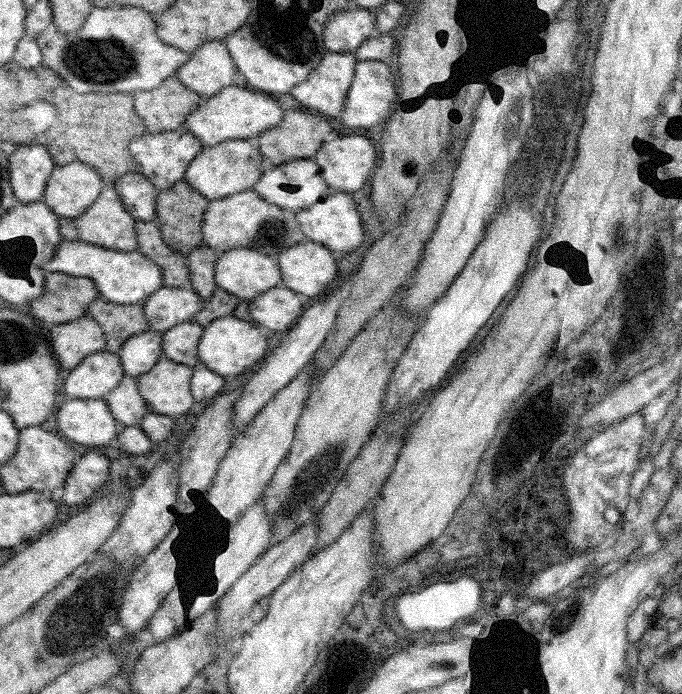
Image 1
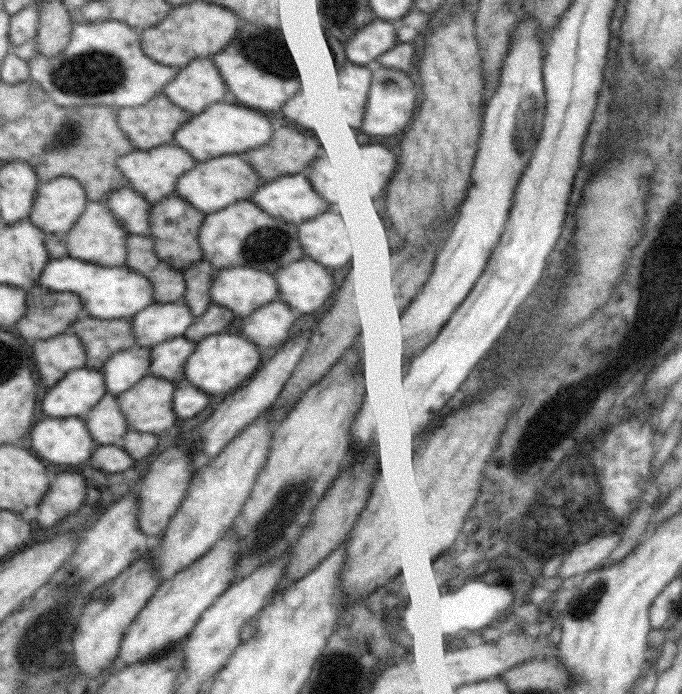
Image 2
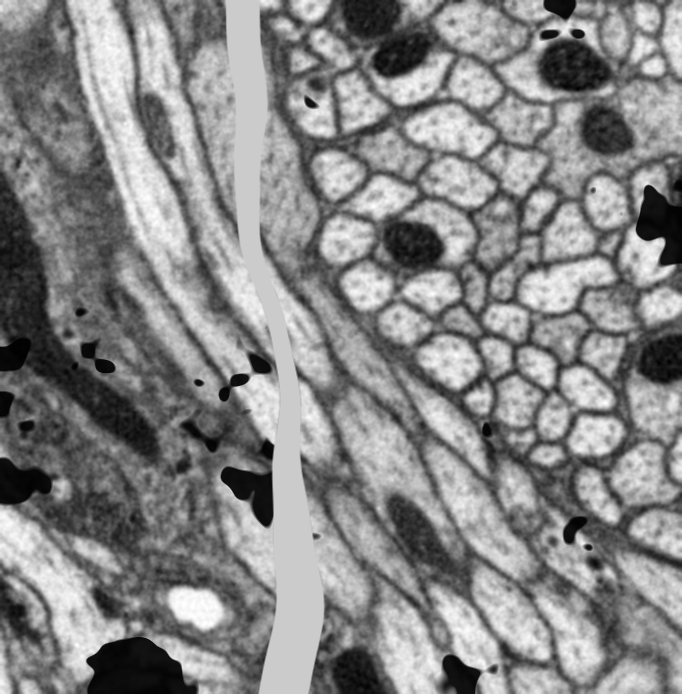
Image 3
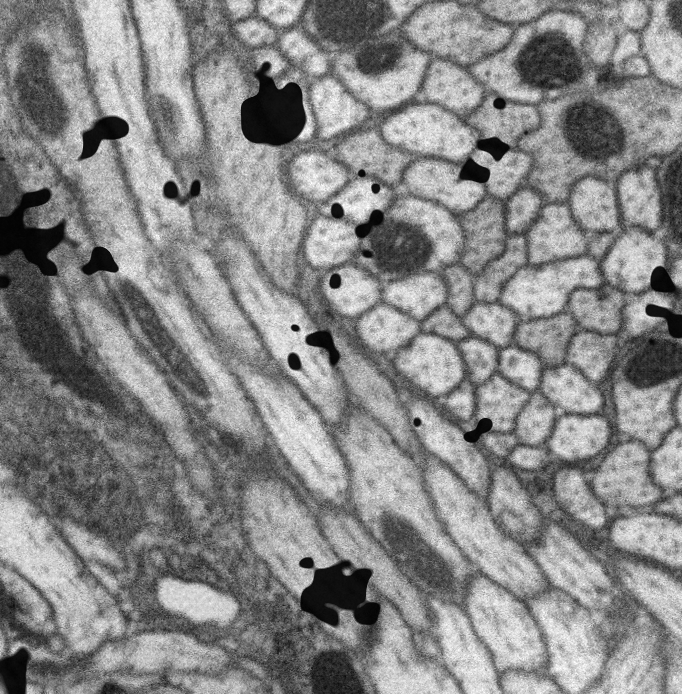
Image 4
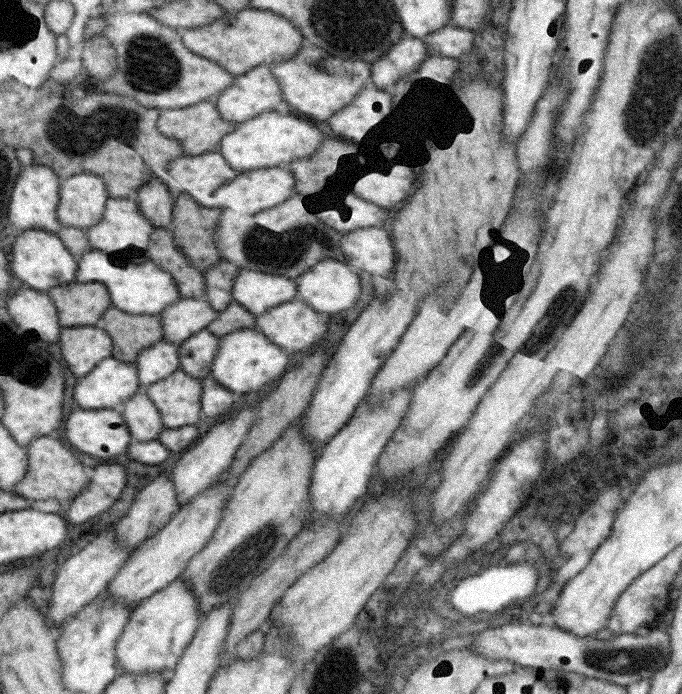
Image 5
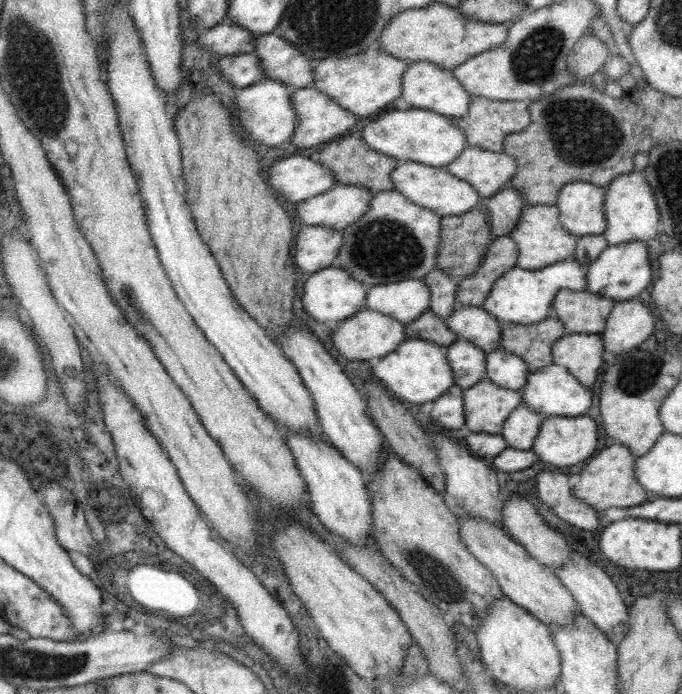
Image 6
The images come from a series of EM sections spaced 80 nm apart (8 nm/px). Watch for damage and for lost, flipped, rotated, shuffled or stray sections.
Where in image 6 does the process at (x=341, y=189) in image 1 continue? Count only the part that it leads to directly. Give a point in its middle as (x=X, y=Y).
(x=297, y=179)

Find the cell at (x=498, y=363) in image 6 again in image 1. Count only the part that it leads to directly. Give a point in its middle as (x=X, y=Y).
(x=141, y=352)

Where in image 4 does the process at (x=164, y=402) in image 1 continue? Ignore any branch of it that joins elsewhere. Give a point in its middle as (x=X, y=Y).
(x=497, y=403)

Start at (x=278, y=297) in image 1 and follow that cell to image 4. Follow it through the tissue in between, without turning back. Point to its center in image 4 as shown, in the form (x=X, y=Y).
(x=383, y=330)

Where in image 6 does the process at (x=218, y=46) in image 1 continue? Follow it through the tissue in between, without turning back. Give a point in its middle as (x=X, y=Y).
(x=424, y=86)

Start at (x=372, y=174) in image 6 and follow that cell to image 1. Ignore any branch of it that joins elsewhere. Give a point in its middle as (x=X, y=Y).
(x=299, y=137)

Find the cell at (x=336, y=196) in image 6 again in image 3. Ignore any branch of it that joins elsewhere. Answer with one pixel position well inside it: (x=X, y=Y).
(x=383, y=196)

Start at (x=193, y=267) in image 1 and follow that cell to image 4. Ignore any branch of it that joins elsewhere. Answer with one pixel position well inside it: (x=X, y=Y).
(x=459, y=297)

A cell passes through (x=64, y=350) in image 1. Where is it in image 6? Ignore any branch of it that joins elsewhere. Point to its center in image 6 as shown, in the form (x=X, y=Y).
(x=580, y=354)

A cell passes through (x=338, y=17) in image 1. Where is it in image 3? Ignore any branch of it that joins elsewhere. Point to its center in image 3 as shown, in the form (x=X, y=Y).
(x=334, y=51)

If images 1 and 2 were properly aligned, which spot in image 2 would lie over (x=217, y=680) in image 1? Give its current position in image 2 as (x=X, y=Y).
(x=201, y=693)

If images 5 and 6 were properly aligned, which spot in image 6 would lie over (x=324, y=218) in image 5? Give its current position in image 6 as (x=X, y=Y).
(x=368, y=212)

